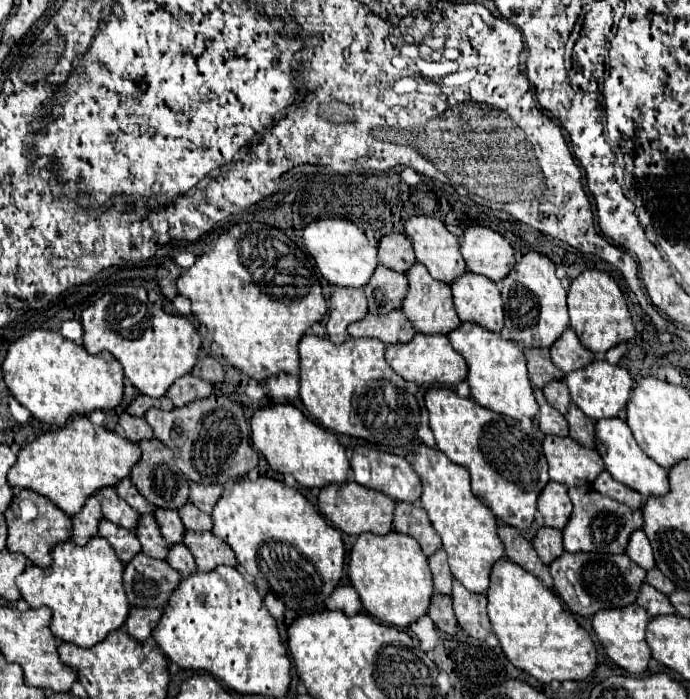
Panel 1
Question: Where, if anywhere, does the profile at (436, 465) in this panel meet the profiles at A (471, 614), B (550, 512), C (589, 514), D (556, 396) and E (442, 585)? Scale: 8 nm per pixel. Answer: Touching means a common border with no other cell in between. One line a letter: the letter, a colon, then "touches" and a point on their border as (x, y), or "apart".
A: touches (467, 588)
B: apart
C: apart
D: apart
E: touches (447, 563)

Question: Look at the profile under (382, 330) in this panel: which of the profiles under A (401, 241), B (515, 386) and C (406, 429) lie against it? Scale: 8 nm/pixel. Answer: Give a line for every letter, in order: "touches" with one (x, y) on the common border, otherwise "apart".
A: apart
B: apart
C: touches (368, 336)

